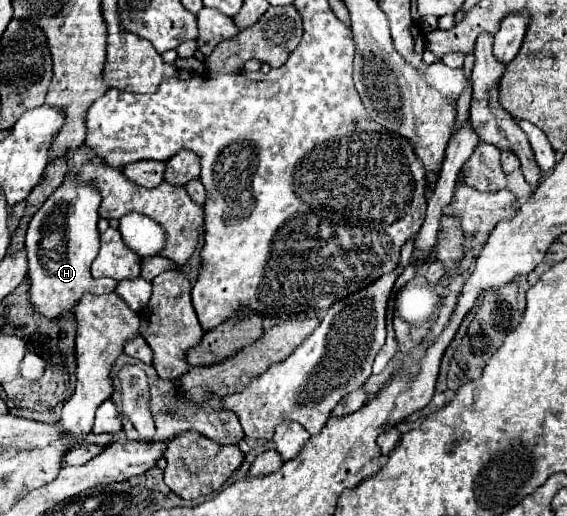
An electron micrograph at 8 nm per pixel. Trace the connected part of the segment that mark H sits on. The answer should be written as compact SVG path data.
M83 144L69 156L67 164L71 174L65 176L63 184L55 190L51 198L37 210L33 216L29 230L27 230L27 256L29 256L29 302L31 306L45 318L61 318L67 312L75 310L77 300L81 300L83 294L111 294L117 286L113 282L111 286L99 286L103 282L95 280L91 276L91 262L99 254L99 202L101 194L91 186L89 182L83 182L75 176L77 168L85 162L101 162L99 158L89 154L89 148Z

